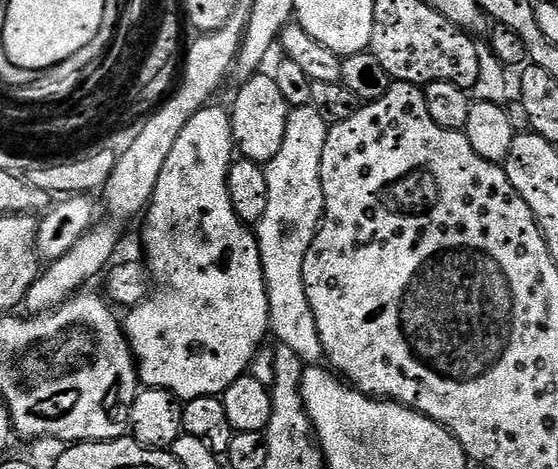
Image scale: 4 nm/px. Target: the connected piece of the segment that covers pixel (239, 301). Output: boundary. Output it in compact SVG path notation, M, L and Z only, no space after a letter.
M209 104L202 107L194 116L190 116L190 124L182 128L182 136L178 136L170 156L166 159L166 165L162 168L162 176L158 176L158 188L154 188L154 196L149 202L144 222L144 254L148 273L152 281L159 289L144 302L131 307L127 311L128 319L123 319L124 335L128 337L128 345L132 347L132 356L136 359L138 378L145 387L154 390L168 390L181 400L189 398L201 398L202 396L220 396L234 384L234 380L245 377L249 373L248 365L256 358L264 337L269 337L270 304L268 303L268 289L264 283L264 269L262 268L262 256L256 243L255 233L234 212L234 204L230 200L228 191L228 173L234 161L236 141L232 135L232 116L227 109L224 110L217 104Z

